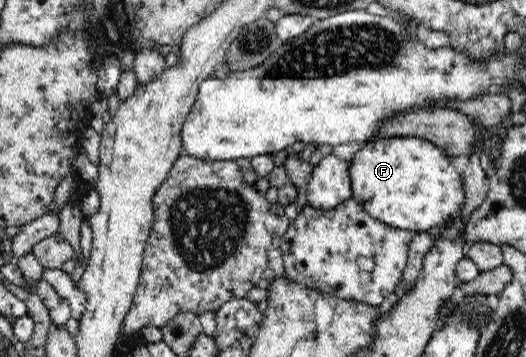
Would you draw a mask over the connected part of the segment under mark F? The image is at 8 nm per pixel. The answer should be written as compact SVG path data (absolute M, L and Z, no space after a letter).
M419 137L377 138L364 143L350 162L350 175L352 175L352 198L356 199L370 216L394 228L415 233L424 232L456 218L466 204L464 178L454 167L452 157L436 144Z

